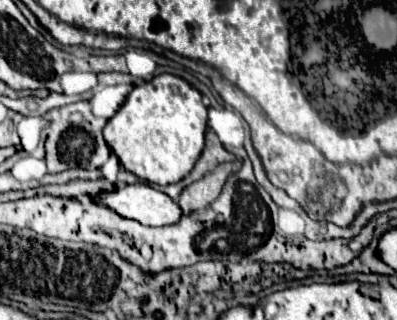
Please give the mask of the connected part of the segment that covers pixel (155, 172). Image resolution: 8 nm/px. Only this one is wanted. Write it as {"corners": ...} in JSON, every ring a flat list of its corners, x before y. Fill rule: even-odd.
{"corners":[[158,74,158,76,154,76,152,80,148,80,148,82,132,88,132,92,130,92,128,98,126,98,126,102,120,106,120,110,118,110,118,112,108,120,108,124,104,126,104,140,106,140,106,144,112,148,112,152,118,156,120,164,122,164,128,172,136,174,136,176,142,178,142,180,150,180,152,184,174,184,174,182,182,180,184,176,188,176,190,170,192,170,192,166,194,166,194,162,198,160,198,156,200,156,200,152,202,152,202,146,204,146,204,132,206,132,206,126,208,126,206,122,208,122,208,108,206,108,204,102,202,102,202,94,200,94,190,82,186,82,186,80,180,78,180,76,174,76,174,74]]}

